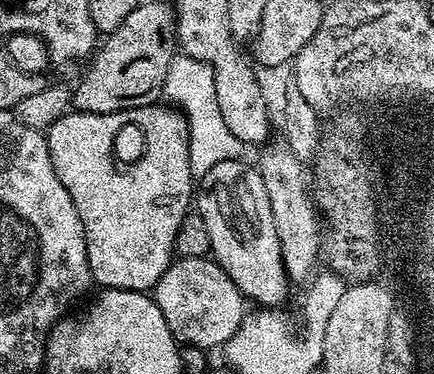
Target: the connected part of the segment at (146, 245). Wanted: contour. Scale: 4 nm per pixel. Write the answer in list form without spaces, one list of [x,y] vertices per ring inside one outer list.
[[[168,104],[113,114],[69,112],[49,128],[46,137],[54,172],[58,172],[62,188],[70,192],[78,220],[82,220],[93,283],[110,290],[151,291],[174,261],[176,237],[194,202],[188,121],[184,115]]]

